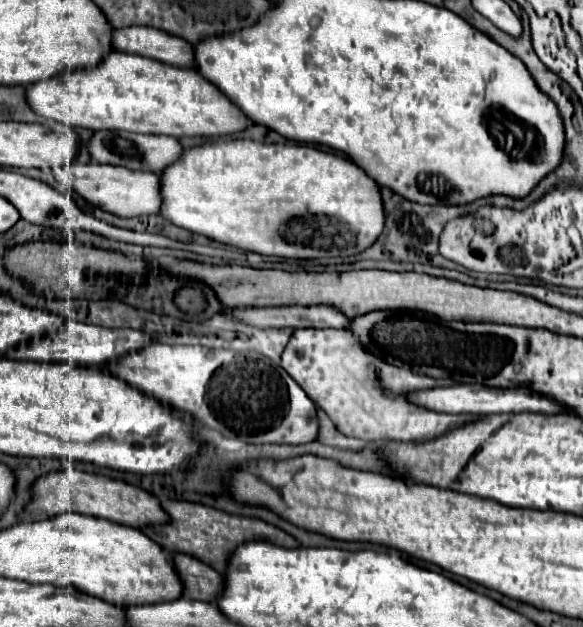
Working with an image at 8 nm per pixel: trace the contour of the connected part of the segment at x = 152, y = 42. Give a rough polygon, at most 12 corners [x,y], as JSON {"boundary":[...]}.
{"boundary":[[154,27],[112,29],[116,51],[192,67],[192,45]]}

